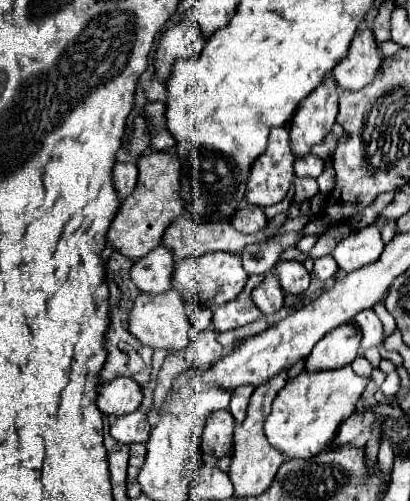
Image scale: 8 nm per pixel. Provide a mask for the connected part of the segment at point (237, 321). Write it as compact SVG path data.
M252 275L248 277L244 289L240 291L240 295L236 295L236 299L232 299L232 303L226 303L224 307L218 307L212 315L212 329L214 331L232 331L232 329L238 329L238 327L244 327L256 319L260 319L260 309L254 307L252 299L250 299L250 293L252 293L252 287L256 283L260 283L262 275Z

